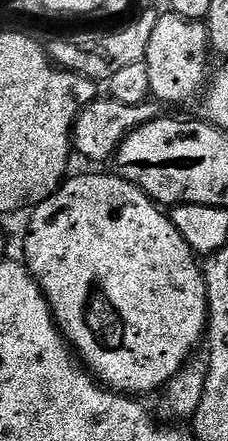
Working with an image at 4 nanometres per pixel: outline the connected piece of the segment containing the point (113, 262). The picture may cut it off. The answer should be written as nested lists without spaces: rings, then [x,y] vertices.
[[[108,171],[108,173],[84,173],[81,177],[75,177],[75,175],[69,176],[65,180],[64,184],[60,186],[60,189],[54,195],[50,195],[50,199],[46,199],[42,204],[35,206],[31,210],[30,216],[32,218],[28,221],[28,234],[24,237],[24,257],[28,269],[32,272],[32,278],[40,284],[40,290],[44,293],[44,298],[48,300],[48,306],[52,308],[52,318],[56,320],[56,327],[60,330],[65,341],[74,350],[75,356],[79,358],[81,362],[90,370],[93,377],[97,381],[103,383],[107,388],[125,395],[144,395],[140,393],[152,393],[155,389],[157,391],[163,390],[168,380],[183,367],[188,361],[188,356],[196,349],[196,344],[203,342],[206,337],[206,330],[208,328],[208,292],[206,291],[206,283],[204,282],[204,275],[201,266],[196,266],[196,260],[198,260],[197,254],[193,252],[192,248],[187,245],[186,239],[179,234],[179,231],[175,229],[175,225],[172,222],[171,216],[161,206],[157,205],[152,198],[147,197],[142,190],[139,189],[134,183],[130,183],[124,177],[116,176],[115,172]]]

